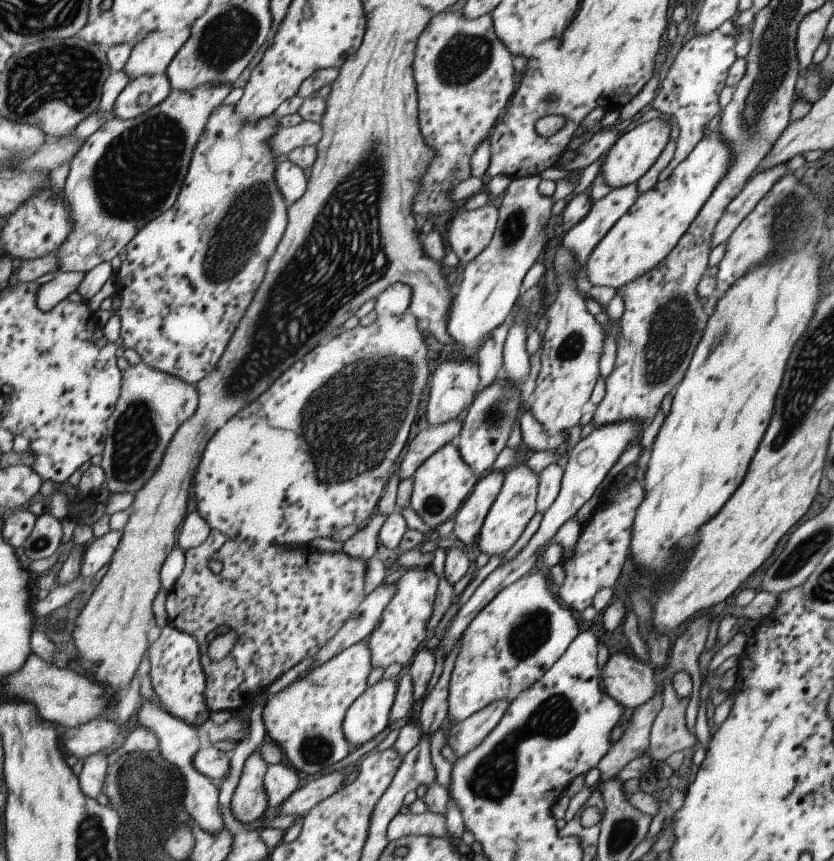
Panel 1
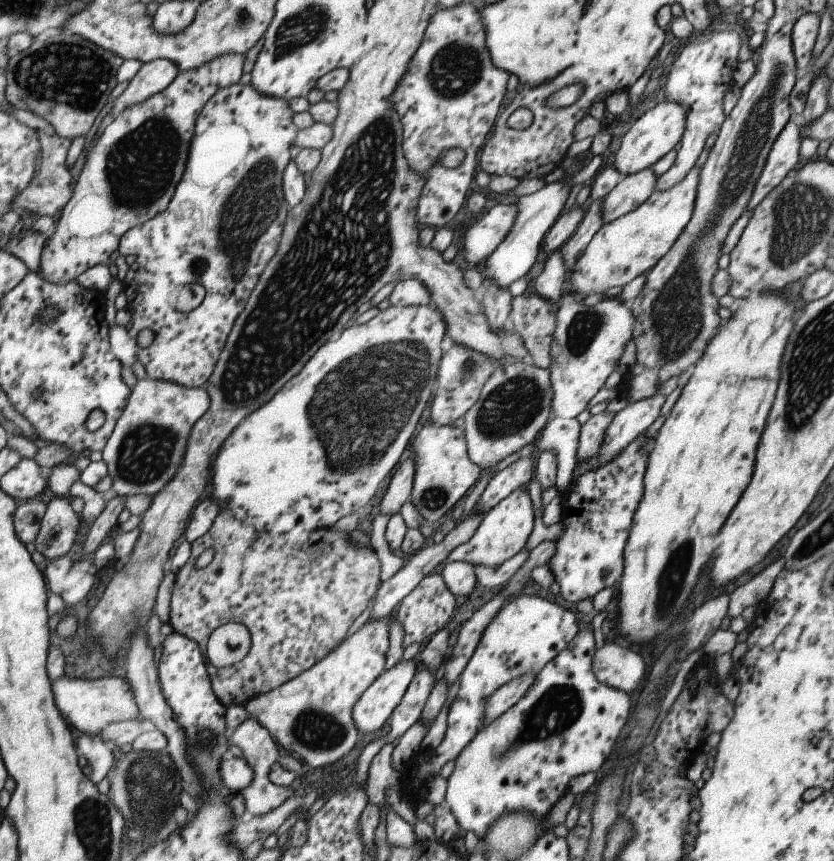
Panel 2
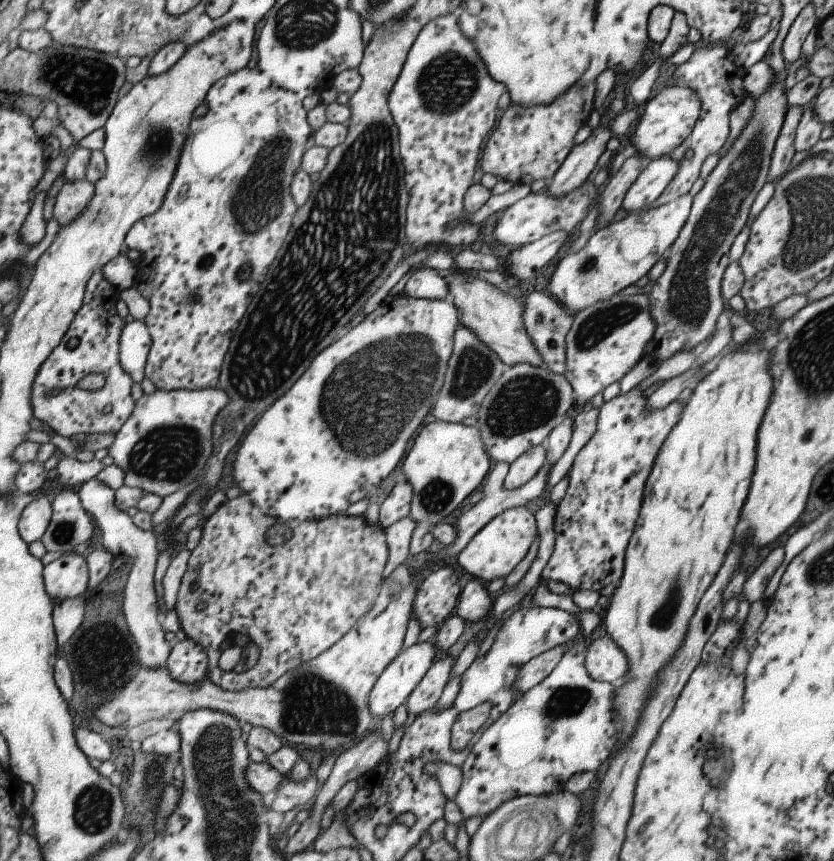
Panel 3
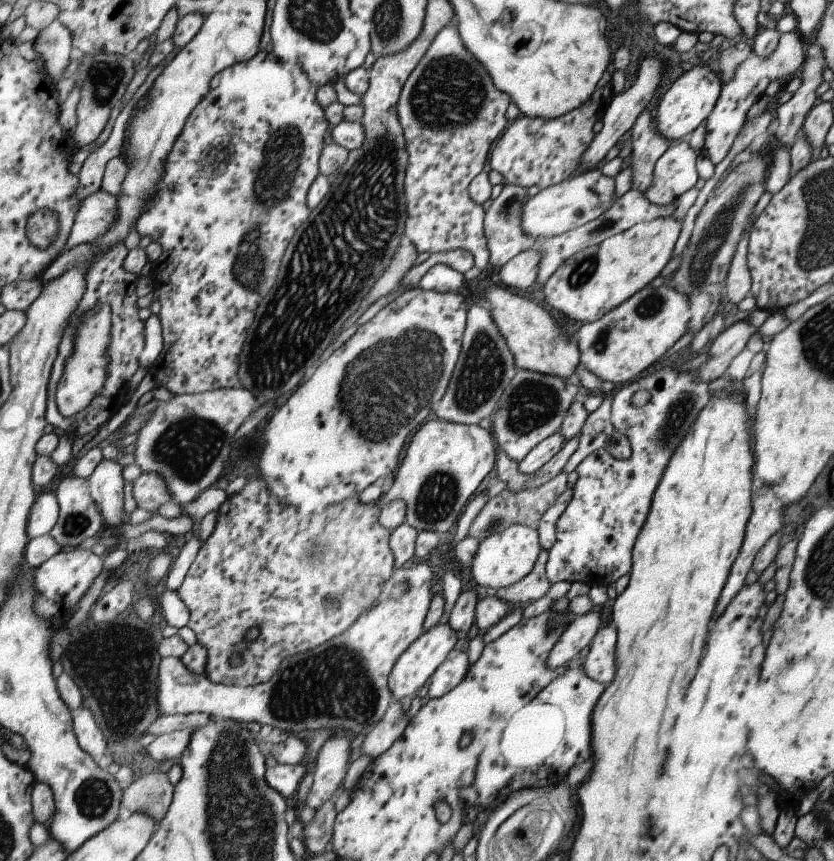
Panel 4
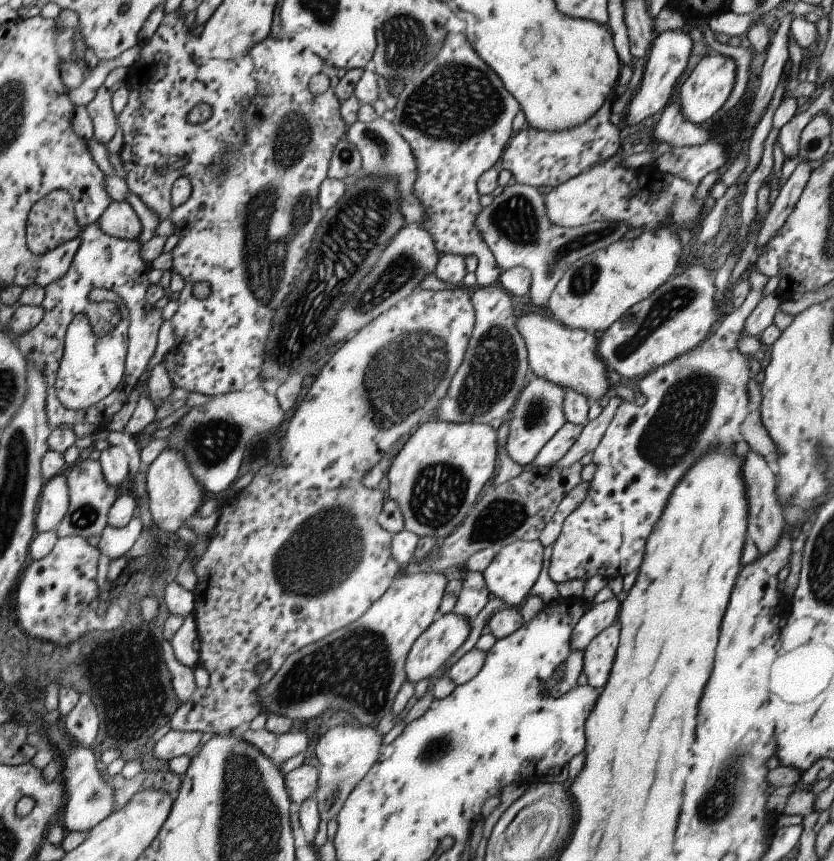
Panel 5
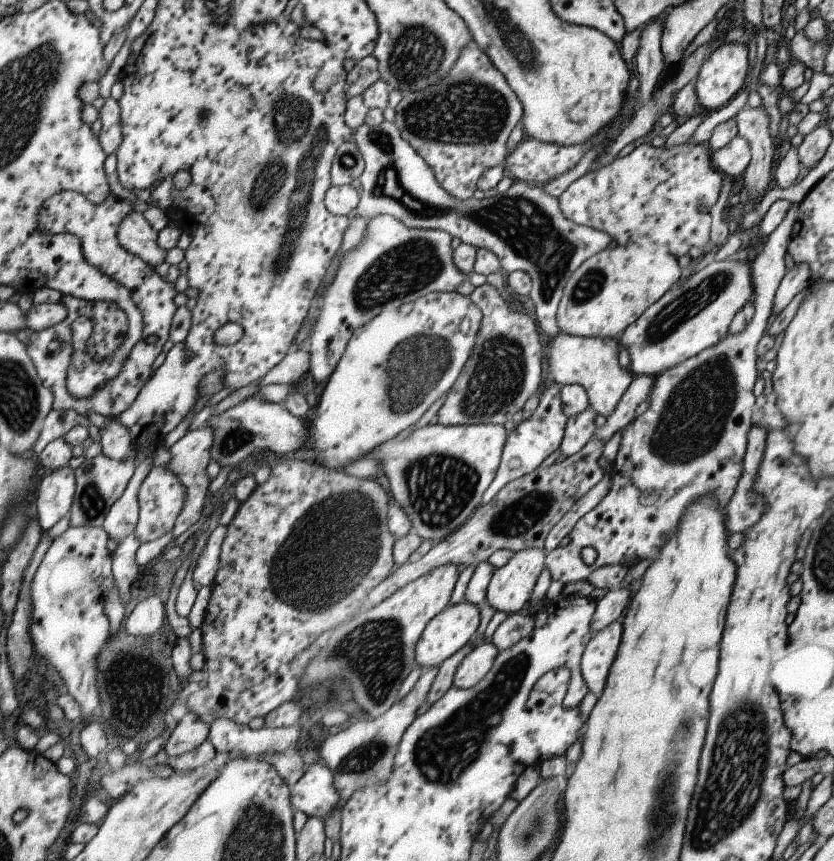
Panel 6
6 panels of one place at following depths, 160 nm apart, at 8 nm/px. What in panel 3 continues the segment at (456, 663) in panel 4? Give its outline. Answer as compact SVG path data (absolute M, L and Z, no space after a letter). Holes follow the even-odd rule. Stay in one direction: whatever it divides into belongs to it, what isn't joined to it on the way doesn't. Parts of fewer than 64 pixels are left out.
M451 657L441 658L433 662L417 686L406 698L407 713L419 714L425 709L431 709L443 692L454 660Z

